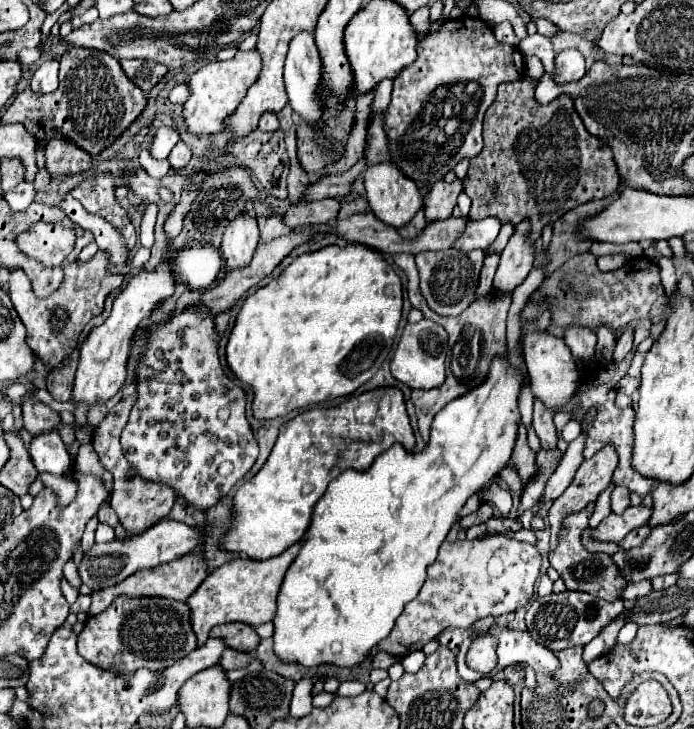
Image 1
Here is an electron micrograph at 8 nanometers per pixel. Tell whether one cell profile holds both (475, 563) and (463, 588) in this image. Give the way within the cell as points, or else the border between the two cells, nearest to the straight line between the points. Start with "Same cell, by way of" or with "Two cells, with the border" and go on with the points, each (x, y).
Same cell, by way of (470, 578)

